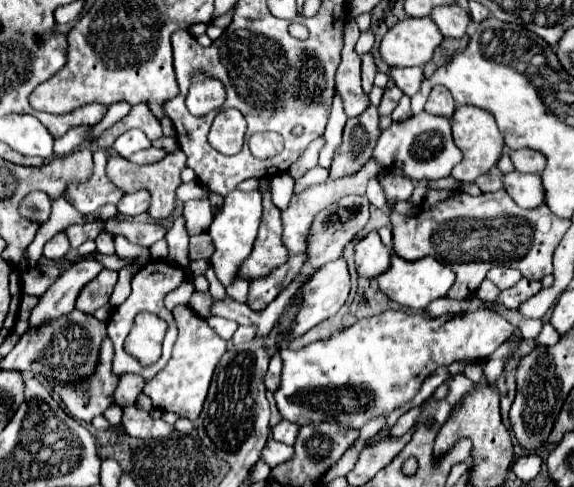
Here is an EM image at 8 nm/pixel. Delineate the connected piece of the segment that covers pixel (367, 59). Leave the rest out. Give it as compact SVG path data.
M366 53L362 57L362 89L366 93L370 93L372 85L374 85L374 77L378 73L378 67L376 67L376 61L374 61L374 55L372 53Z

